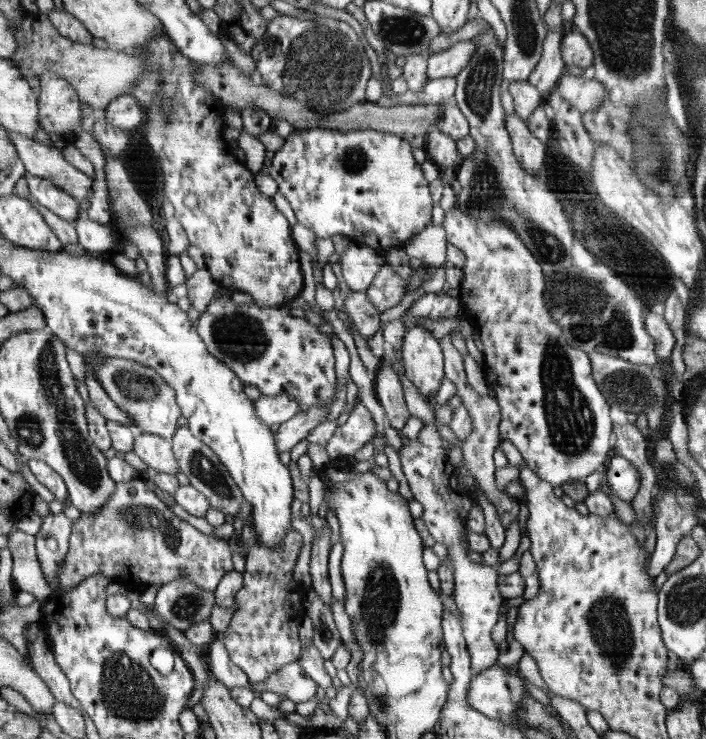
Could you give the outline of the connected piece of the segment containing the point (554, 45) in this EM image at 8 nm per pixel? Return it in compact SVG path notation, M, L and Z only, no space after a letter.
M568 27L548 30L548 36L544 40L544 52L542 58L536 64L536 68L530 74L528 81L536 87L543 99L555 90L559 78L566 72L566 66L561 57L561 41Z

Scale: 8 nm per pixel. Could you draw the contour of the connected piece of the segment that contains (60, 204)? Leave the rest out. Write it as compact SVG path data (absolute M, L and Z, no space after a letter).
M28 174L27 185L32 198L42 206L46 206L48 210L52 210L56 216L72 223L78 219L80 202L72 198L66 190L62 190L60 186L54 186L50 181Z

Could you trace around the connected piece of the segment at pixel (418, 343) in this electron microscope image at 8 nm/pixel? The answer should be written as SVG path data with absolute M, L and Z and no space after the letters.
M421 325L410 328L405 334L401 347L405 376L424 399L436 394L444 380L442 349L430 331Z

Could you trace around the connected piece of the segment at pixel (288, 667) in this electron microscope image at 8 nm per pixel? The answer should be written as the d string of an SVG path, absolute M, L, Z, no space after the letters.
M300 660L284 665L280 670L270 674L266 680L251 683L250 688L256 692L276 692L287 696L295 703L306 702L316 695L317 684L304 674Z

